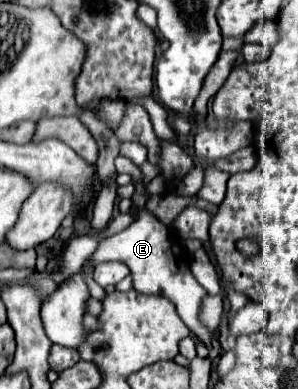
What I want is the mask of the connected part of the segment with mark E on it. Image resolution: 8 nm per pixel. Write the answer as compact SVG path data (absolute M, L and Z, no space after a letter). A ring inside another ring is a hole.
M137 211L137 221L131 223L127 229L123 229L117 235L105 237L97 251L93 253L93 261L95 265L101 261L123 261L131 273L133 279L139 281L139 287L143 287L145 295L163 295L167 297L175 307L179 317L183 319L183 323L191 329L193 335L197 335L205 345L211 343L211 331L205 329L199 321L199 303L201 299L207 295L207 291L195 281L191 269L189 269L188 257L177 259L177 255L173 253L173 241L171 241L171 231L159 223L157 219L153 219L153 215L149 215L147 211ZM179 263L181 263L181 273L179 273Z

